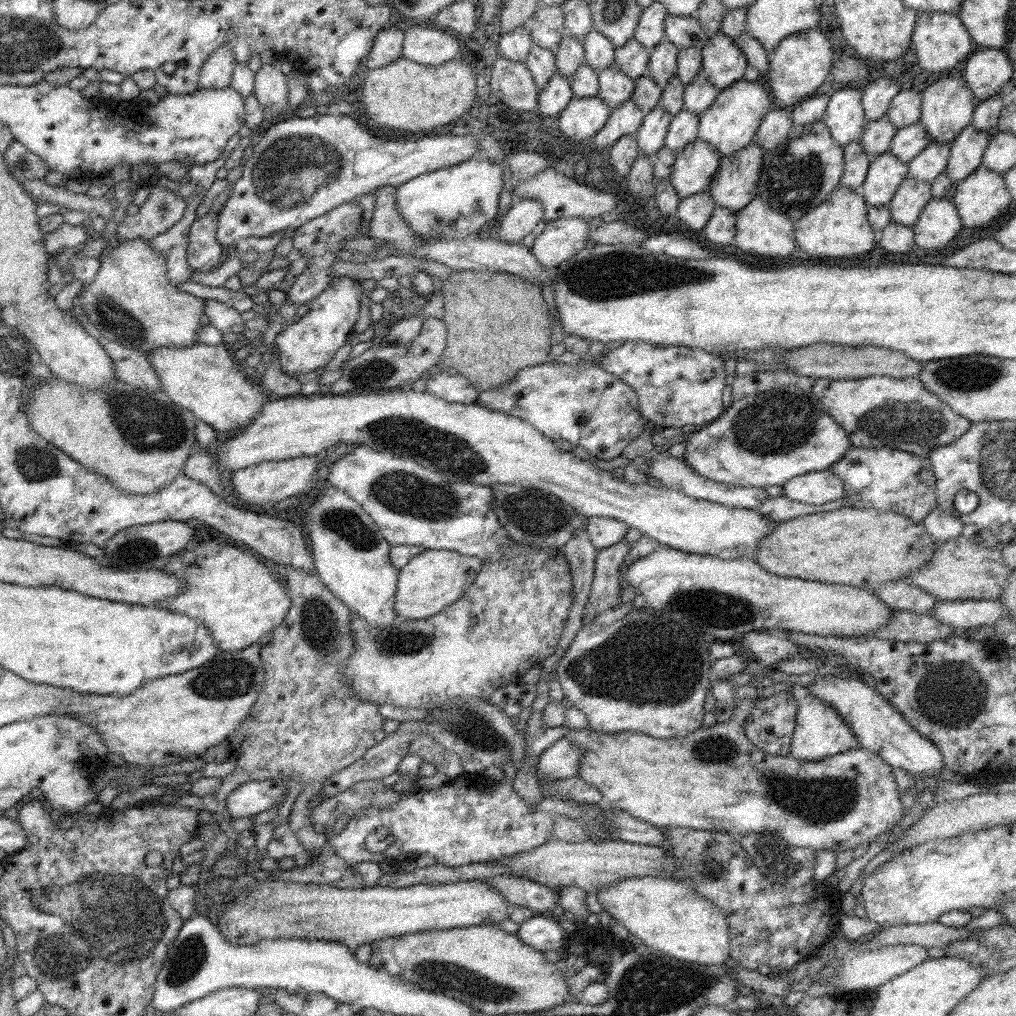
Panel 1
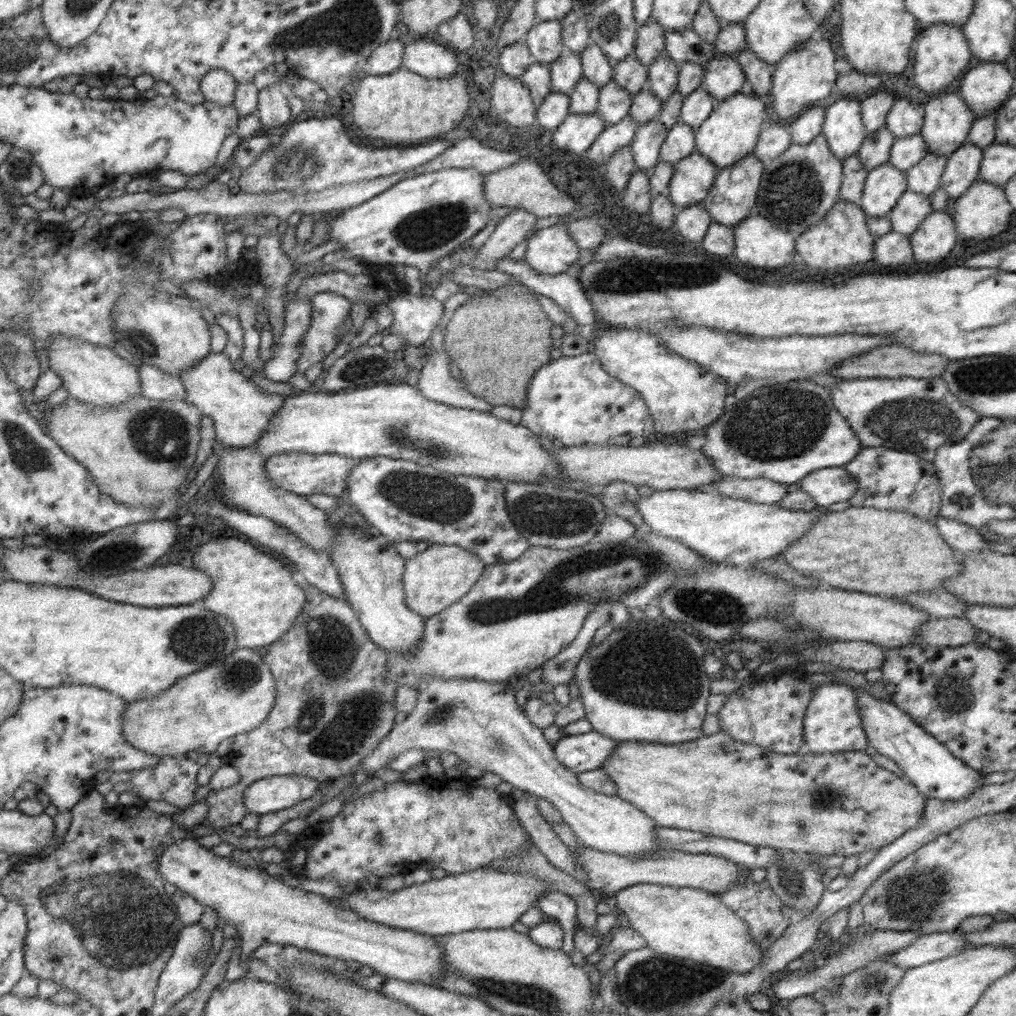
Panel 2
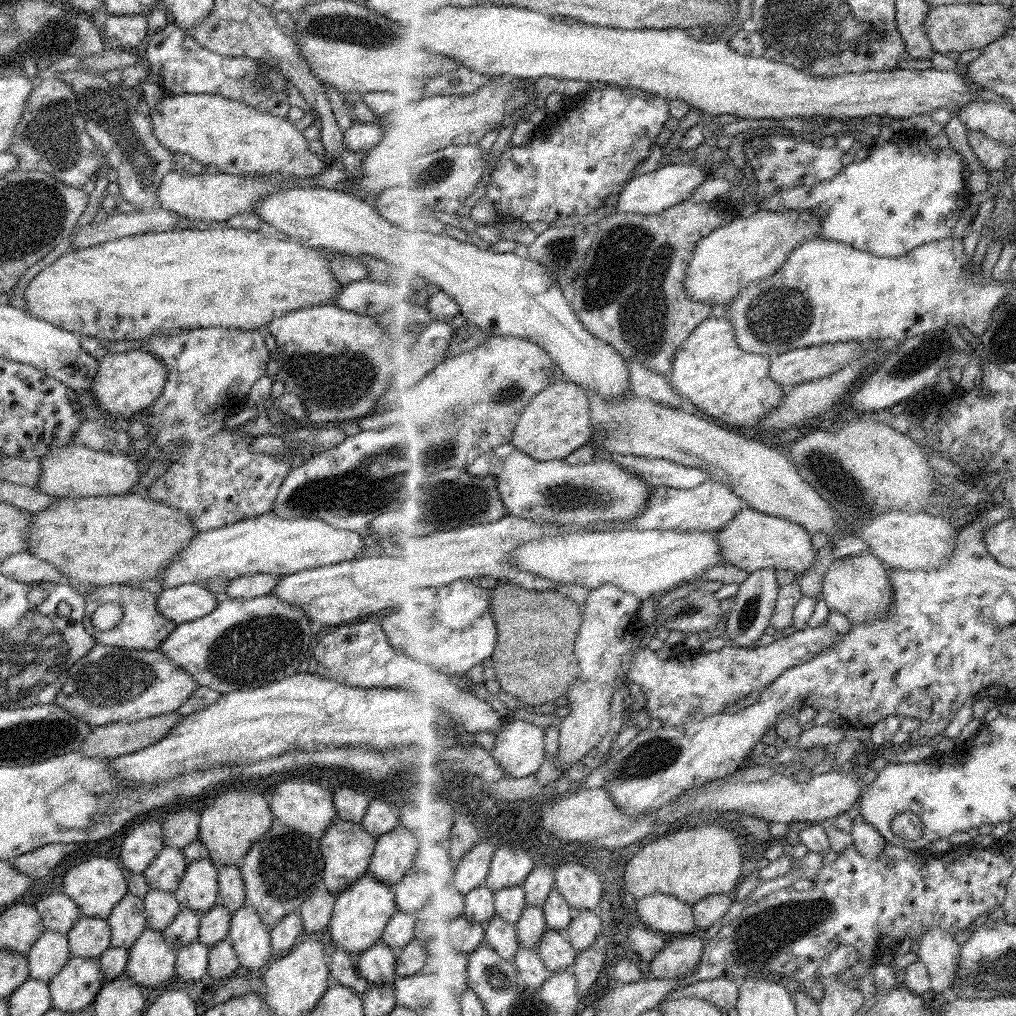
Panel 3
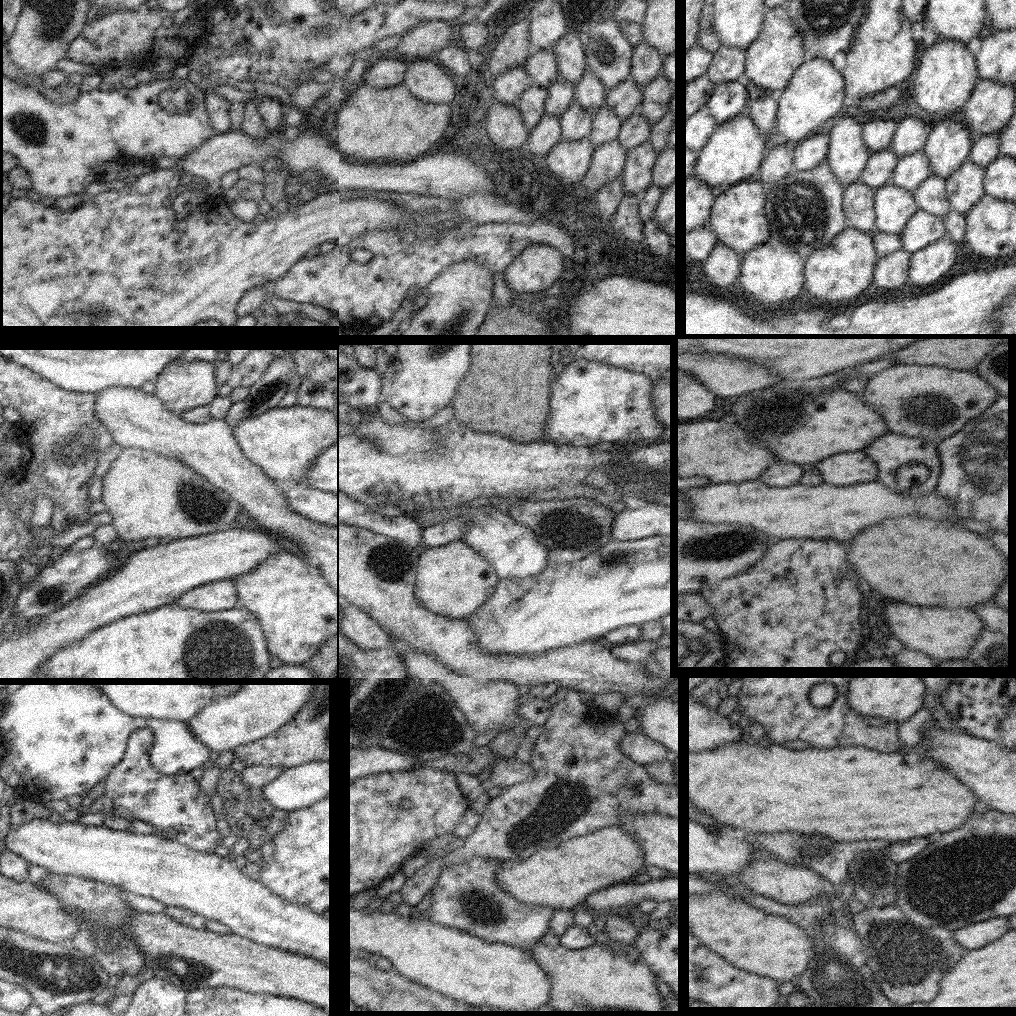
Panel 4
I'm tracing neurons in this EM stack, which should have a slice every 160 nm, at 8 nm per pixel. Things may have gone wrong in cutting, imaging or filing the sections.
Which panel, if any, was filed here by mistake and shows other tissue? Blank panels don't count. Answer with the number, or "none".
none

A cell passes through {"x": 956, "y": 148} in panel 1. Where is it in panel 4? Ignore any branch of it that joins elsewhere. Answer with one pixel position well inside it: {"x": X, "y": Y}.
{"x": 965, "y": 186}

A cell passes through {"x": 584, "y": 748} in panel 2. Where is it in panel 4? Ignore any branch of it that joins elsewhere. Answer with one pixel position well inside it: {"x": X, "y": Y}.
{"x": 636, "y": 747}

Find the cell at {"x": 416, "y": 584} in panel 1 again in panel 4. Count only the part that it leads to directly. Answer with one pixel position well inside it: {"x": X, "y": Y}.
{"x": 451, "y": 579}

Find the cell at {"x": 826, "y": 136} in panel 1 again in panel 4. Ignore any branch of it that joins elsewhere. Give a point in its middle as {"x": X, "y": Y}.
{"x": 804, "y": 211}

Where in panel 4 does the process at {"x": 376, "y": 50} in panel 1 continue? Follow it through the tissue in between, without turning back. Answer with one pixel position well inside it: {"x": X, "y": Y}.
{"x": 385, "y": 73}

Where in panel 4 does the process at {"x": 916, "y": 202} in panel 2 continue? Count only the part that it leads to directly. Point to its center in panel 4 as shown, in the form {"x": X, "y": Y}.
{"x": 922, "y": 228}

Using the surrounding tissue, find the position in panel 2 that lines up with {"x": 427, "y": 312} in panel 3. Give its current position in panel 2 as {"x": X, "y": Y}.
{"x": 551, "y": 708}

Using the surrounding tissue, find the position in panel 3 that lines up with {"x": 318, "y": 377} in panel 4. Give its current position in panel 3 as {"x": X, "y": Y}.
{"x": 718, "y": 605}

